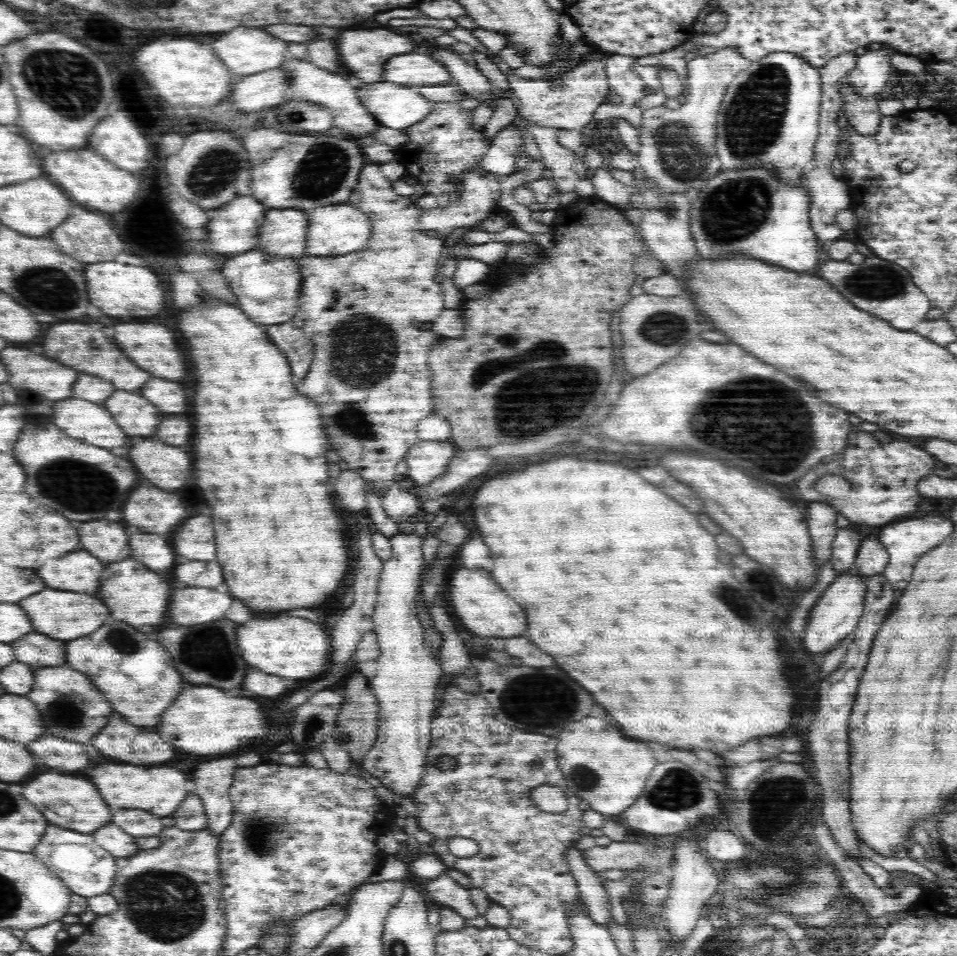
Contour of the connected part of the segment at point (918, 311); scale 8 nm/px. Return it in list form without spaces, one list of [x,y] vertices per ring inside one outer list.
[[[866,258],[864,262],[834,261],[823,259],[820,276],[828,280],[846,300],[850,300],[860,310],[866,310],[886,322],[890,322],[898,330],[913,330],[929,313],[928,297],[912,282],[906,269],[882,258]]]

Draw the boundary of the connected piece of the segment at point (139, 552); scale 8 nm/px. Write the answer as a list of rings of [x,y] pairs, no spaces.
[[[156,534],[130,536],[130,548],[132,548],[132,556],[142,564],[146,564],[150,570],[166,570],[174,566],[176,556],[173,546],[168,540]]]

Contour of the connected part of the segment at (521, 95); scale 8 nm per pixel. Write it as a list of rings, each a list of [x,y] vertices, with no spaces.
[[[457,26],[454,29],[446,30],[447,34],[456,38],[457,42],[462,41],[470,45],[474,50],[482,52],[497,64],[498,68],[506,75],[510,89],[515,96],[520,99],[520,106],[517,109],[517,116],[523,122],[523,126],[548,126],[556,129],[570,129],[580,131],[586,126],[593,126],[593,116],[596,109],[602,104],[609,84],[604,70],[604,61],[607,52],[601,50],[594,51],[594,58],[588,64],[574,67],[569,73],[561,76],[558,81],[530,80],[526,78],[516,78],[512,74],[512,69],[498,55],[491,54],[487,48],[473,36],[469,29]]]

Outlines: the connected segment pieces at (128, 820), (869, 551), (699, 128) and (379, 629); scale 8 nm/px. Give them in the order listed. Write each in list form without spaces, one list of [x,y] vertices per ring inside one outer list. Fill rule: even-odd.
[[[114,810],[112,822],[130,836],[158,836],[165,827],[162,820],[144,810]]]
[[[867,536],[861,542],[852,571],[866,579],[876,574],[883,574],[888,562],[889,554],[886,552],[885,545],[877,536]]]
[[[722,47],[709,55],[700,56],[690,60],[687,64],[687,74],[684,78],[686,85],[686,102],[678,109],[668,109],[664,105],[644,109],[641,112],[641,121],[638,131],[640,139],[639,163],[643,168],[645,177],[654,181],[662,194],[664,193],[688,193],[704,188],[706,180],[712,177],[715,171],[722,166],[720,157],[715,152],[714,142],[716,139],[716,118],[719,114],[719,106],[722,96],[726,94],[726,88],[738,72],[749,68],[752,64],[750,59],[746,59],[738,53],[738,49]]]
[[[399,530],[390,540],[392,556],[382,565],[372,617],[372,630],[377,634],[380,648],[379,656],[373,662],[375,674],[370,682],[380,706],[378,740],[363,758],[362,768],[386,788],[398,794],[414,794],[425,773],[431,722],[434,719],[434,698],[438,680],[443,674],[441,661],[431,652],[416,612],[418,574],[424,562],[423,541],[414,532],[400,534]]]

